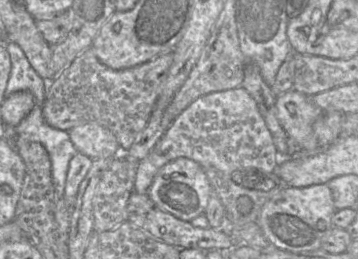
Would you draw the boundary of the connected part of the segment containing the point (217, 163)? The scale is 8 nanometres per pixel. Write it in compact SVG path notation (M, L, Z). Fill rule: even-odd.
M242 86L202 95L186 107L170 124L149 154L138 163L134 191L147 194L159 169L180 157L192 159L201 167L214 167L226 173L250 167L271 173L276 172L279 163L272 135L258 110L257 103Z

